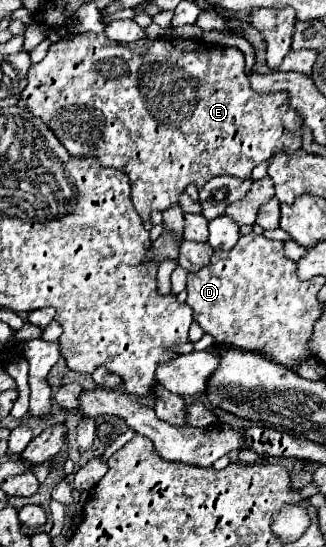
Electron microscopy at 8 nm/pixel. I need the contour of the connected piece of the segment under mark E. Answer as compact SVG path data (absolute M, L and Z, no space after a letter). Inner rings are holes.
M83 33L83 35L75 35L71 39L61 39L53 45L49 45L49 51L47 51L43 61L31 65L29 83L21 91L21 101L35 117L45 121L45 125L55 133L55 137L69 151L69 155L95 157L101 163L101 167L121 169L131 181L129 183L131 185L131 203L143 221L149 221L153 211L163 213L163 211L171 209L173 205L179 205L179 197L181 197L183 189L191 183L197 189L201 189L209 179L213 179L217 175L231 175L237 179L249 179L253 167L259 165L261 161L267 161L277 153L291 155L291 153L301 149L299 127L303 125L303 121L301 121L299 113L289 107L287 93L255 93L249 87L249 79L245 73L245 55L237 47L213 47L213 45L205 45L203 41L183 41L183 39L163 39L161 37L161 39L153 39L153 41L143 39L137 43L113 43L113 41L105 39L103 33L99 33L99 35L97 33ZM131 57L145 57L145 71L141 67L133 67Z

